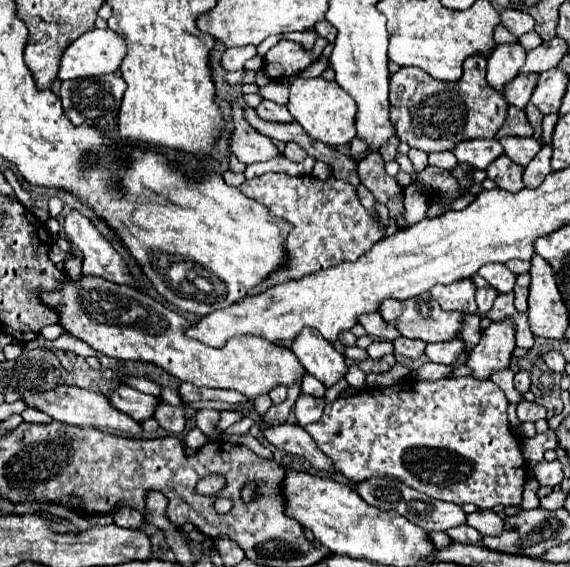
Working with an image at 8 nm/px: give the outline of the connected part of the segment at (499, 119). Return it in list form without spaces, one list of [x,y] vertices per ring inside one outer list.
[[[473,54],[463,62],[463,76],[459,82],[443,82],[431,78],[427,72],[419,68],[401,68],[391,76],[391,120],[395,122],[397,136],[401,142],[407,142],[411,148],[423,150],[423,152],[443,152],[451,150],[455,142],[463,140],[473,140],[473,138],[493,138],[495,132],[503,126],[505,116],[507,116],[507,100],[491,88],[485,80],[485,56],[483,54]]]

